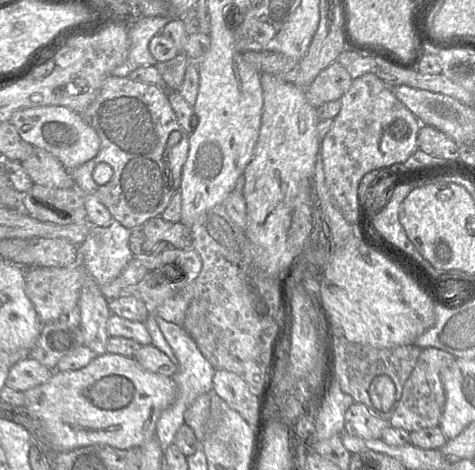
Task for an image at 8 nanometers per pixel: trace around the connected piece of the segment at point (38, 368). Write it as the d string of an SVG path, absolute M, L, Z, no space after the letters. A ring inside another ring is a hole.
M31 356L25 357L11 366L5 386L25 392L50 380L54 371L49 370Z

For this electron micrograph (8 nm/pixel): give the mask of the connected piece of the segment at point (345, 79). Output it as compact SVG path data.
M337 61L322 70L305 90L307 101L314 108L334 100L339 100L351 87L353 79Z

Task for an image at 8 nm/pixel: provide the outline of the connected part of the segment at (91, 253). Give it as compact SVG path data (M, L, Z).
M117 221L108 226L92 226L86 239L78 245L78 263L83 265L98 286L114 280L134 257L128 247L130 231Z

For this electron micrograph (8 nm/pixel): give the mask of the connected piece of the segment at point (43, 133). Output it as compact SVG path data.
M67 107L21 109L13 113L10 122L25 142L51 153L69 172L93 159L99 152L100 139L95 130L86 124L79 113Z

